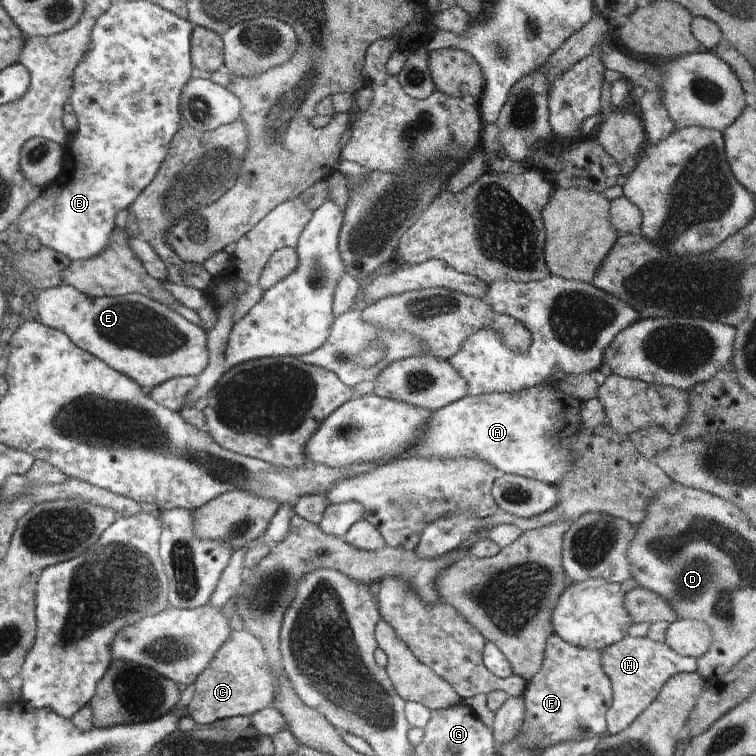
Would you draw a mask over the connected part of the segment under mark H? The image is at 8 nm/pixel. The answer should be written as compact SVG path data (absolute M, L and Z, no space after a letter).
M626 634L622 640L603 649L601 665L613 690L613 701L608 707L605 719L608 734L615 735L628 728L632 721L636 720L636 717L657 698L660 689L671 676L696 672L697 657L678 654L664 641Z

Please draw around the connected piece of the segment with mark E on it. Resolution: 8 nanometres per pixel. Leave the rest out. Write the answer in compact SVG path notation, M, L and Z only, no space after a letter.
M58 283L35 294L33 309L42 324L61 330L76 346L129 376L144 390L174 377L198 376L208 364L205 330L140 293L92 298L73 286Z

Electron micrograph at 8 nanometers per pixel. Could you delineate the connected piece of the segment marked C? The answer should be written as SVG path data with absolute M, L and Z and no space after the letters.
M233 630L214 658L194 682L194 695L186 714L198 724L212 724L221 718L249 716L272 707L277 676L273 673L261 640L247 630Z

